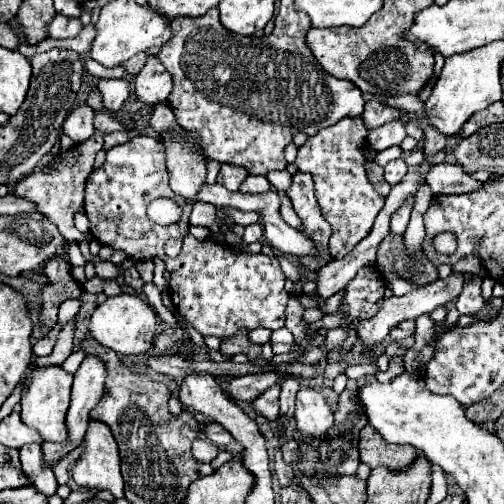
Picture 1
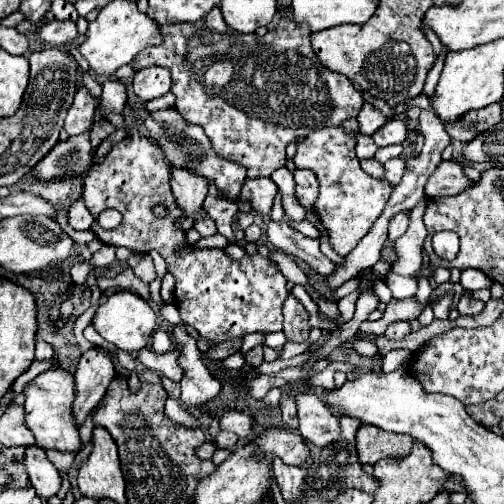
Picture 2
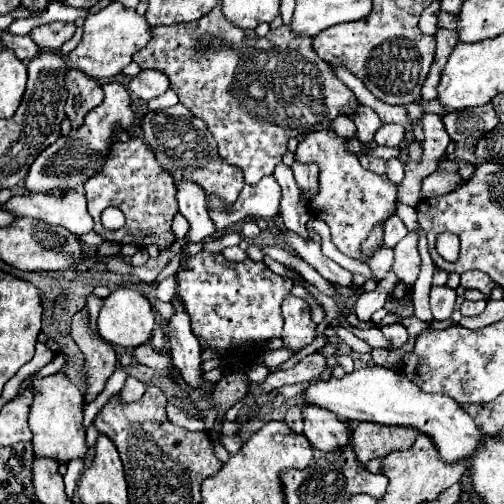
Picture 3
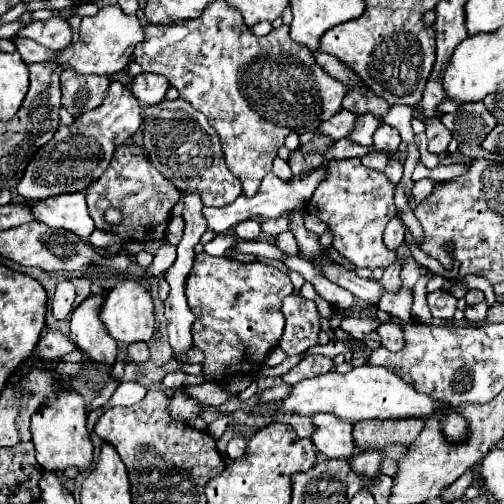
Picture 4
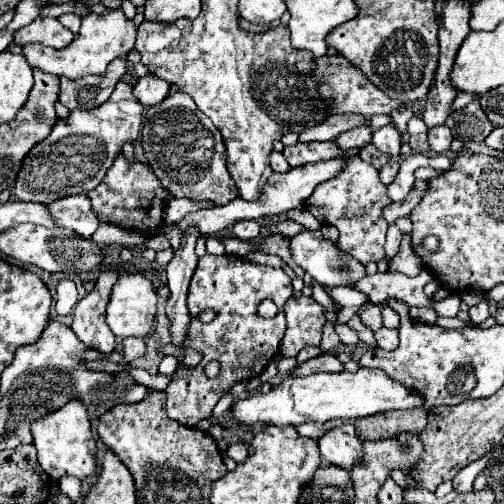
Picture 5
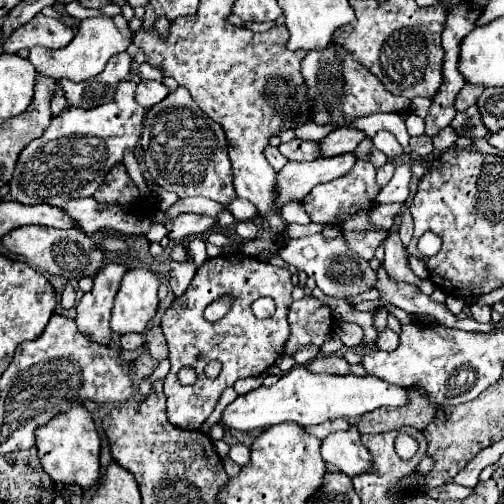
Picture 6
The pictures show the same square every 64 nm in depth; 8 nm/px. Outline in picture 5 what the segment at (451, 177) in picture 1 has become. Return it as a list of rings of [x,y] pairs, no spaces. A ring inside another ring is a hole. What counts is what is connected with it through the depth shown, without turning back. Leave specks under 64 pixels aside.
[[[422,180],[420,184],[414,184],[414,190],[408,194],[408,198],[406,198],[402,204],[400,204],[400,202],[392,202],[392,204],[388,204],[388,206],[382,210],[384,220],[386,220],[388,224],[392,224],[396,218],[408,216],[408,214],[412,212],[412,208],[416,206],[416,202],[420,202],[420,196],[422,196],[422,192],[424,192],[426,186],[428,186],[428,182]]]

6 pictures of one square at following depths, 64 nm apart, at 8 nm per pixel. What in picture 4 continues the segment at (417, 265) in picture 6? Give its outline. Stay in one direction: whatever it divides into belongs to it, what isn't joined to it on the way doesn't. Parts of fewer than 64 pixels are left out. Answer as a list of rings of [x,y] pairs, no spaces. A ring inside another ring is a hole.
[[[396,259],[394,263],[385,269],[380,282],[382,282],[382,285],[386,288],[386,290],[388,290],[388,292],[396,293],[399,291],[399,274],[403,268],[403,264],[404,263],[402,261]]]

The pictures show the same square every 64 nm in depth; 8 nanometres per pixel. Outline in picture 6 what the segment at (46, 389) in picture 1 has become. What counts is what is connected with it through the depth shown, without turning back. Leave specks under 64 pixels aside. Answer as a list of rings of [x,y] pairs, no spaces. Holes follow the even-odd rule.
[[[70,408],[64,416],[56,416],[44,428],[36,430],[36,448],[44,472],[58,484],[76,484],[84,490],[98,484],[100,478],[100,448],[98,428],[86,408]]]

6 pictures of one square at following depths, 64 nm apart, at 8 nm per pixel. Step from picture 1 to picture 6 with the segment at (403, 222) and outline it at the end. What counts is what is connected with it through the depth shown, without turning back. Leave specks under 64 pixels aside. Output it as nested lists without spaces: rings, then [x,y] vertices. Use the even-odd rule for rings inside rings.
[[[398,234],[388,236],[386,240],[386,254],[384,254],[384,270],[386,274],[396,280],[396,282],[408,282],[412,286],[418,286],[424,294],[432,294],[436,290],[436,286],[430,280],[424,280],[420,276],[416,276],[408,262],[406,262],[406,248],[400,240]]]

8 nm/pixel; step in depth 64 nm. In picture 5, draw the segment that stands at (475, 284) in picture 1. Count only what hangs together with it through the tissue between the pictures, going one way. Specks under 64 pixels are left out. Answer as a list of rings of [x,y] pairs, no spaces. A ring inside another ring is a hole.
[[[482,300],[480,304],[476,304],[476,306],[472,306],[470,308],[470,320],[474,322],[474,324],[482,324],[490,314],[488,314],[488,302],[486,300]]]

